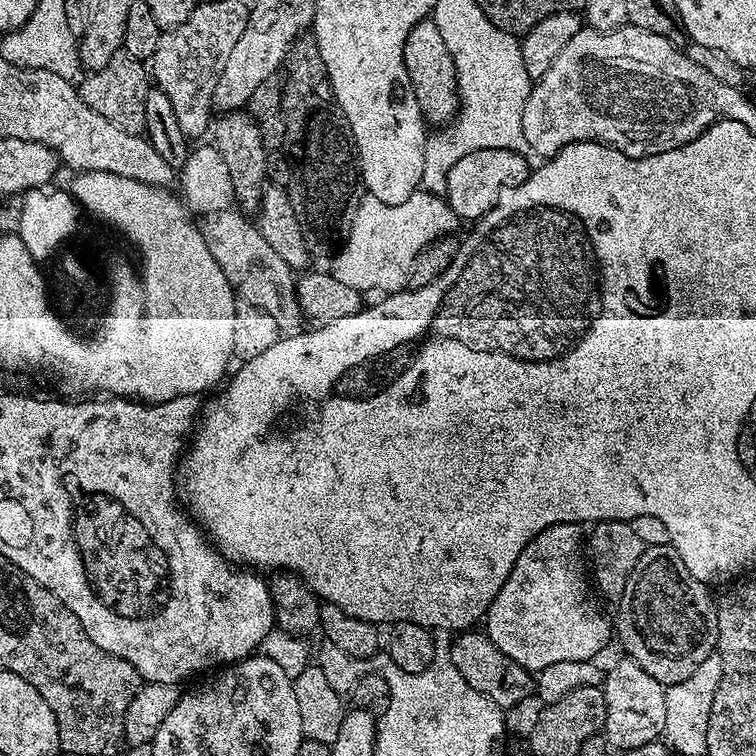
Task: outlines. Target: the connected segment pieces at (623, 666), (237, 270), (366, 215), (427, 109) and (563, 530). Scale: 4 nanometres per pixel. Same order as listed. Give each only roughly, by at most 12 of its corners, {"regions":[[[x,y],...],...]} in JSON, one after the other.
{"regions":[[[631,658],[607,669],[603,735],[613,749],[659,741],[665,685]],[[245,213],[198,227],[243,303],[281,326],[302,319],[294,269]],[[417,190],[365,193],[330,273],[361,294],[401,291],[458,218]],[[432,19],[404,47],[406,74],[425,121],[457,115],[454,58]],[[585,529],[524,547],[486,635],[533,674],[596,660],[613,621]]]}

